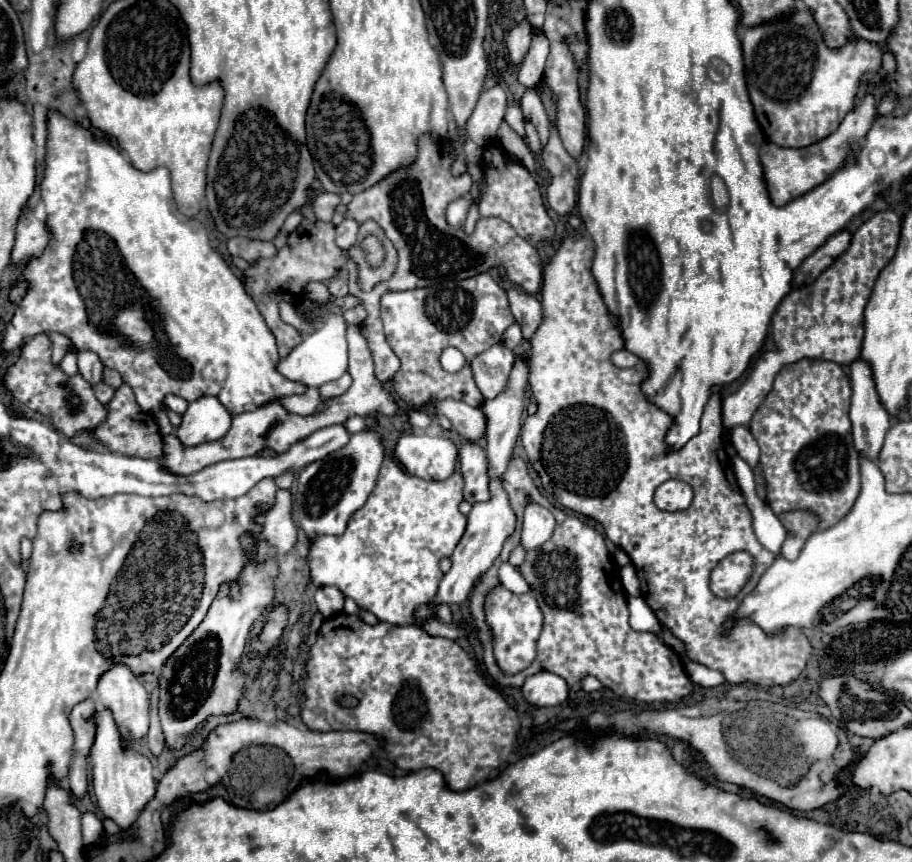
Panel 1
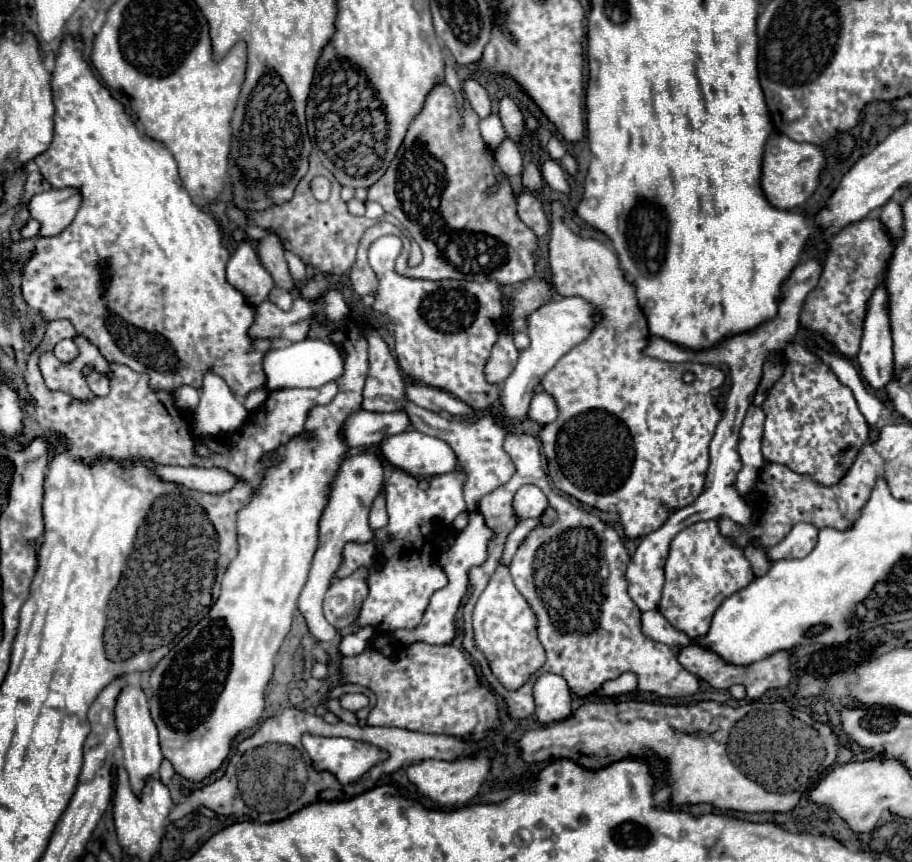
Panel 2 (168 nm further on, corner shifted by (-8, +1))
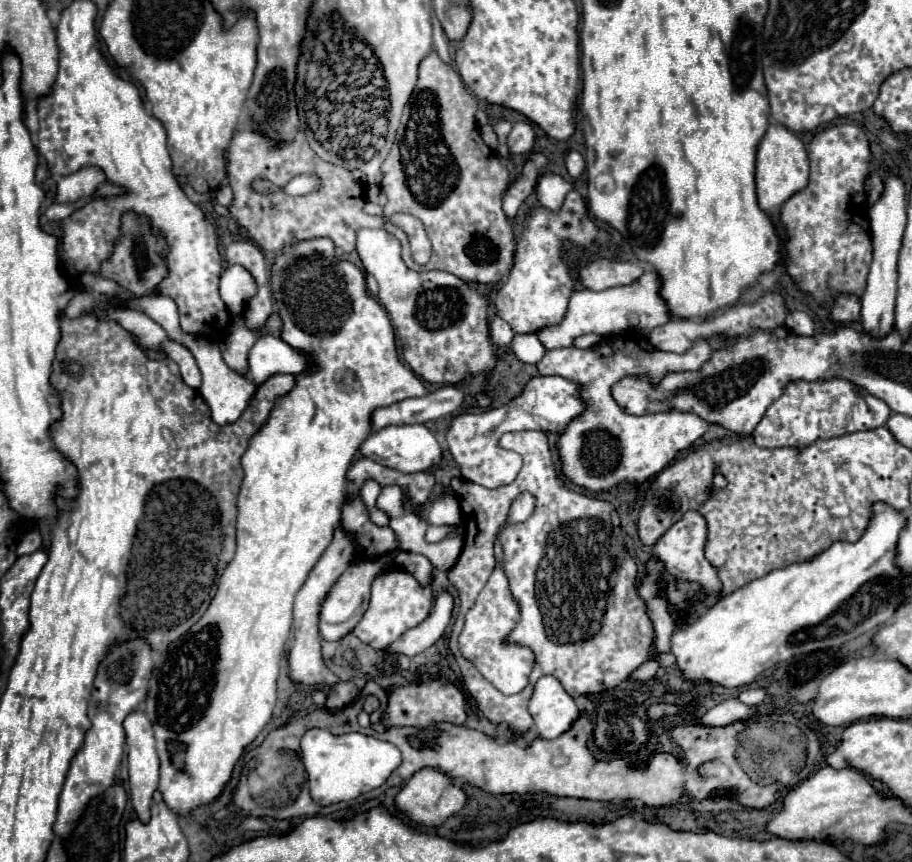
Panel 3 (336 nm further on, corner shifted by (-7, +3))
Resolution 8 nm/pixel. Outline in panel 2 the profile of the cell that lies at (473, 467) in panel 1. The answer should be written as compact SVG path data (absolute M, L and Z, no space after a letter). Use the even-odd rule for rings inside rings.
M508 434L504 440L504 450L510 454L516 466L516 474L504 486L498 486L494 492L486 494L478 506L488 526L496 530L496 538L490 542L490 554L486 564L470 570L472 592L468 604L464 606L464 648L474 660L476 644L470 616L476 604L476 596L482 594L490 576L494 574L494 568L498 568L500 564L506 536L516 528L518 522L522 522L522 518L514 514L512 506L516 490L524 484L538 486L548 496L548 504L558 512L558 520L554 526L538 526L526 536L524 544L518 548L510 564L516 588L530 602L532 610L538 616L538 638L542 640L542 646L546 650L546 664L522 688L518 688L518 692L509 692L490 672L488 660L476 660L491 689L504 698L508 714L512 718L526 718L534 712L532 686L536 678L544 672L560 674L568 682L570 690L582 698L596 692L604 680L618 678L624 672L636 674L640 692L652 692L656 696L666 698L696 694L698 678L678 664L678 658L672 648L646 638L640 630L640 608L630 600L628 584L624 578L630 556L622 544L622 538L602 520L572 506L566 496L550 488L540 462L540 442L534 436Z

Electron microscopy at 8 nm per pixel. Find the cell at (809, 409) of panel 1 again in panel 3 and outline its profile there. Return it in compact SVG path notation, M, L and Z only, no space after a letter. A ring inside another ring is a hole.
M817 380L817 382L791 382L781 398L777 398L765 412L759 426L753 430L753 440L761 448L795 446L805 448L819 438L835 438L857 430L875 430L885 426L889 406L869 392L857 388L847 380Z

